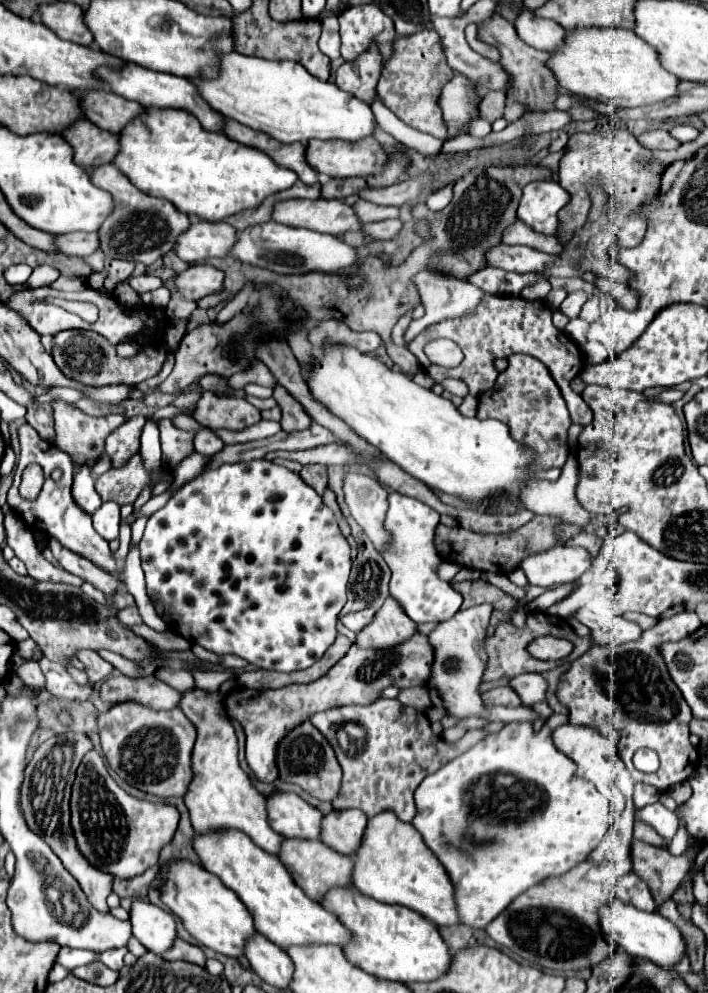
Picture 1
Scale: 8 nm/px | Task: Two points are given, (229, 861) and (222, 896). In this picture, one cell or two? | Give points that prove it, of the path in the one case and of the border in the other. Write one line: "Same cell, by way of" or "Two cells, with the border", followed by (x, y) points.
Two cells, with the border (202, 866), (211, 874), (216, 875), (228, 889), (234, 891), (242, 900), (242, 903), (246, 905), (254, 918), (257, 932)

